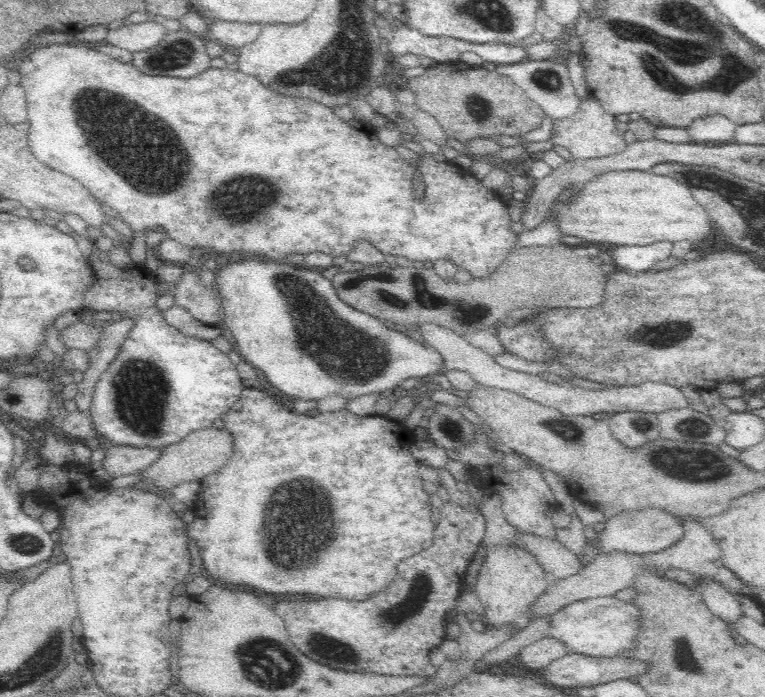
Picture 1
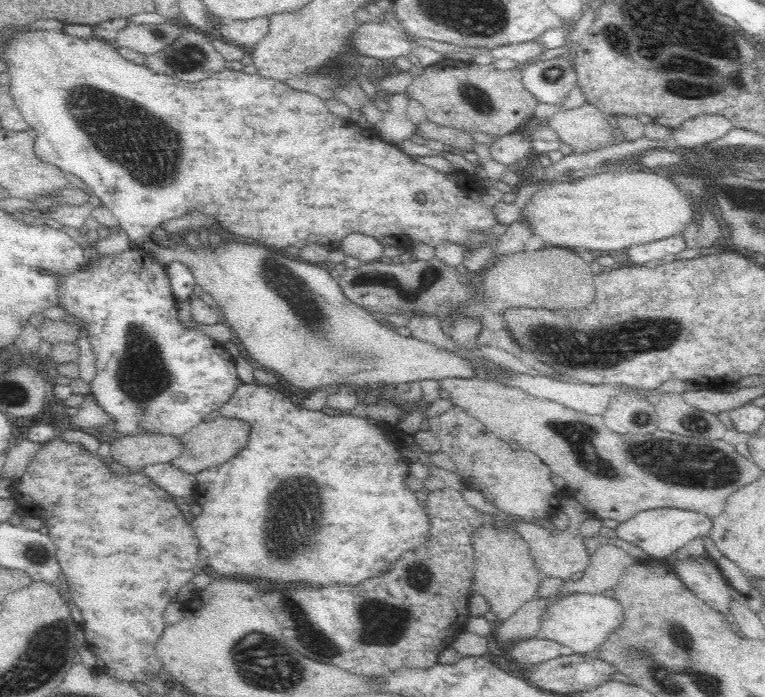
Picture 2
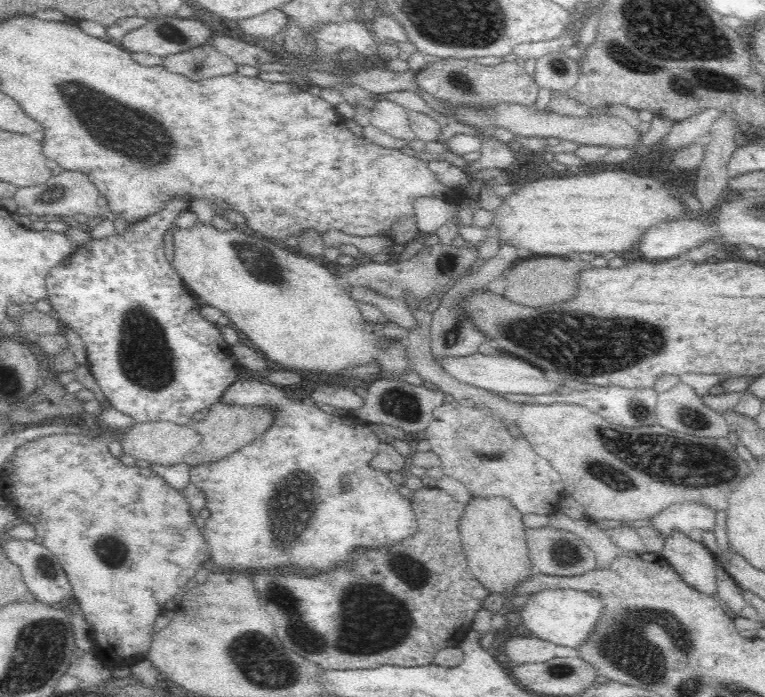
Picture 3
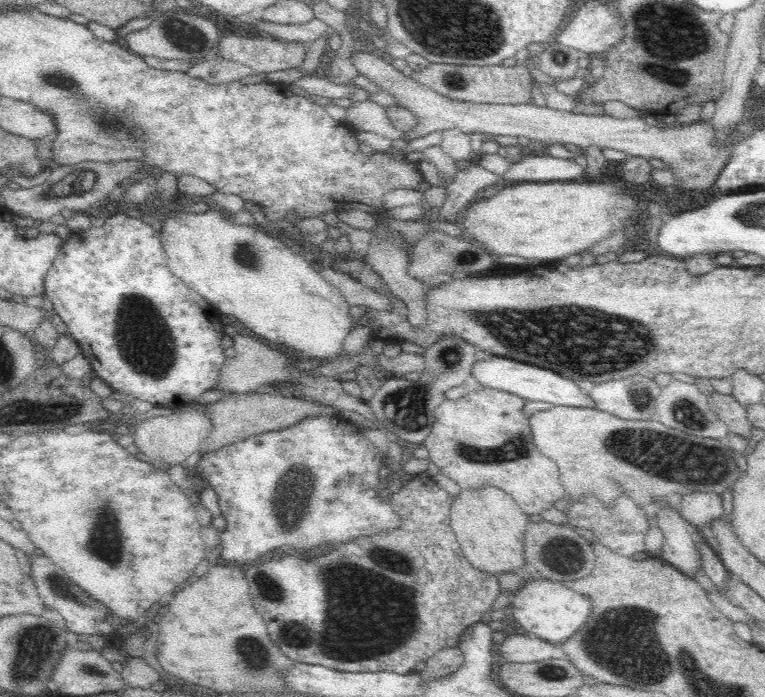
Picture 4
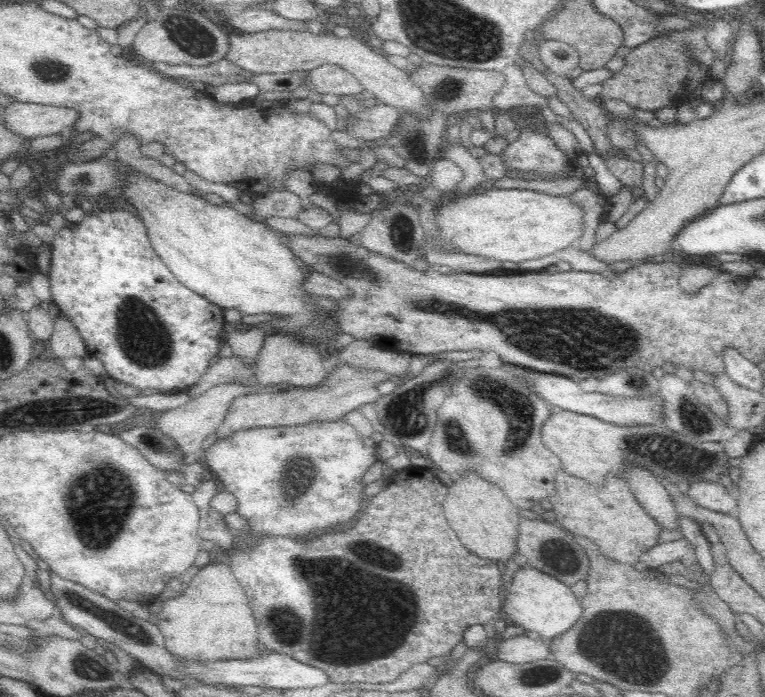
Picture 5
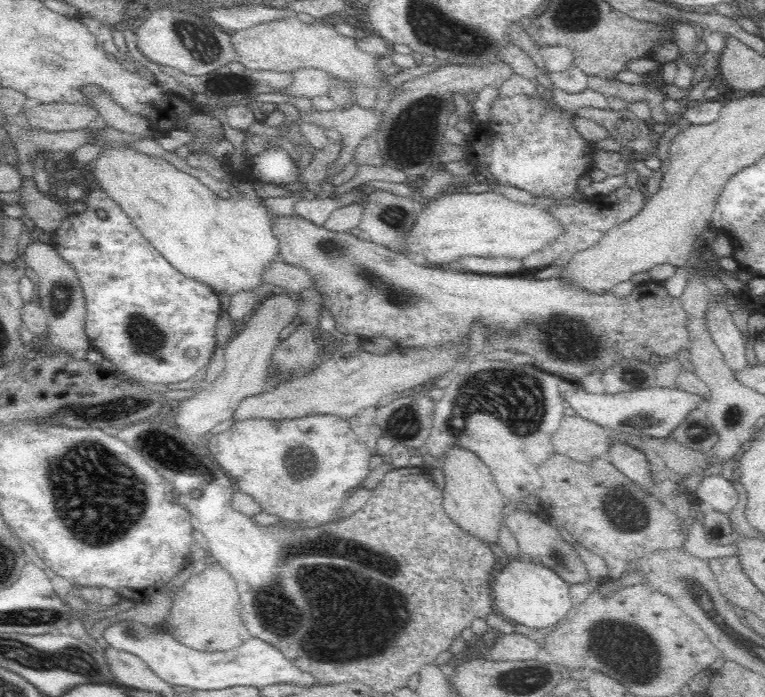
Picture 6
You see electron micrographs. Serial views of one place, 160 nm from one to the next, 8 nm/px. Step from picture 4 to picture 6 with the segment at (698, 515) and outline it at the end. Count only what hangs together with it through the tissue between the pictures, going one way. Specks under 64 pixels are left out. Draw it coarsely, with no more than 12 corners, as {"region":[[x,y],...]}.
{"region":[[722,474],[704,476],[691,494],[727,514],[738,493]]}

